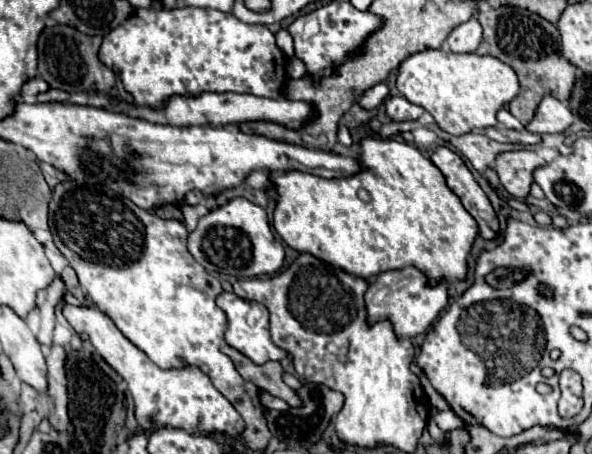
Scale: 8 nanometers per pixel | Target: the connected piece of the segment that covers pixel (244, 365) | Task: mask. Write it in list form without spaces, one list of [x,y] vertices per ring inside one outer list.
[[[221,345],[221,353],[225,353],[227,357],[231,357],[237,373],[239,373],[243,379],[255,383],[261,391],[267,391],[267,393],[271,393],[273,397],[279,397],[279,399],[287,401],[291,407],[301,407],[301,405],[303,405],[301,397],[299,397],[291,387],[287,387],[287,385],[283,383],[283,373],[285,373],[285,369],[283,369],[281,363],[269,361],[269,363],[265,363],[265,365],[261,365],[261,367],[259,367],[259,365],[253,365],[245,355],[241,355],[239,351],[235,351],[235,349],[229,347],[229,345]]]

